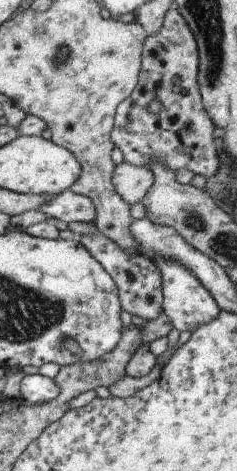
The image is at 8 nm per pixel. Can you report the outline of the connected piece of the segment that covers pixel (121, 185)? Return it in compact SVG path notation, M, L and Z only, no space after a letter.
M123 162L114 168L112 177L115 191L127 205L142 203L154 183L154 176L147 167L135 167Z

